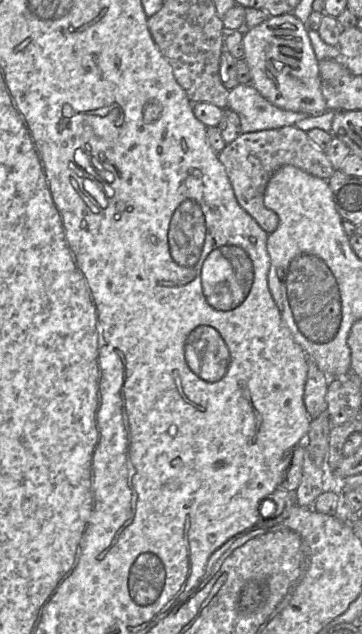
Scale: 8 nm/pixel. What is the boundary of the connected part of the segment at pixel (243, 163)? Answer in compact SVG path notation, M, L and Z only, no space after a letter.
M284 126L242 133L218 154L234 190L238 204L268 234L279 225L278 215L264 205L264 193L271 176L284 165L293 165L316 177L329 180L335 171L326 154L310 140L307 132L296 126Z

